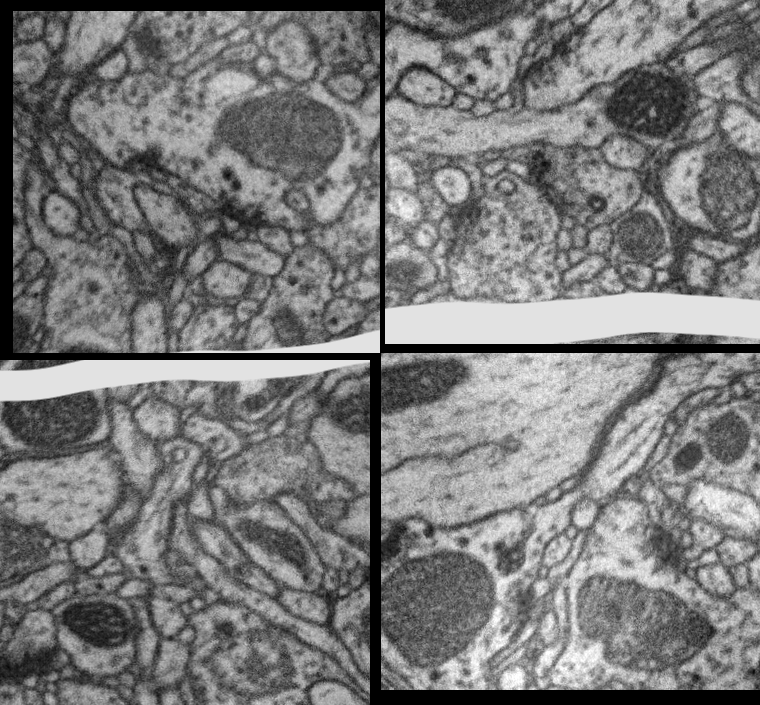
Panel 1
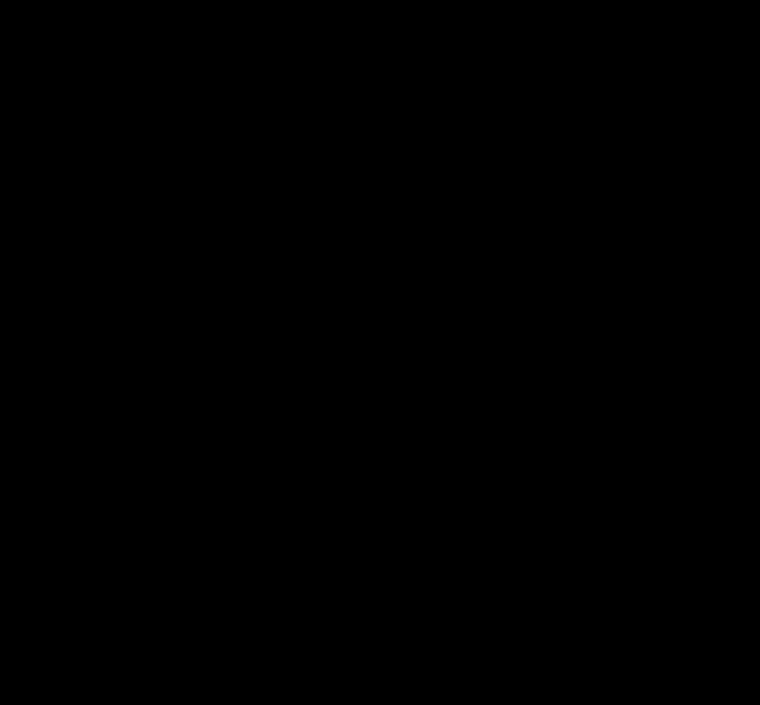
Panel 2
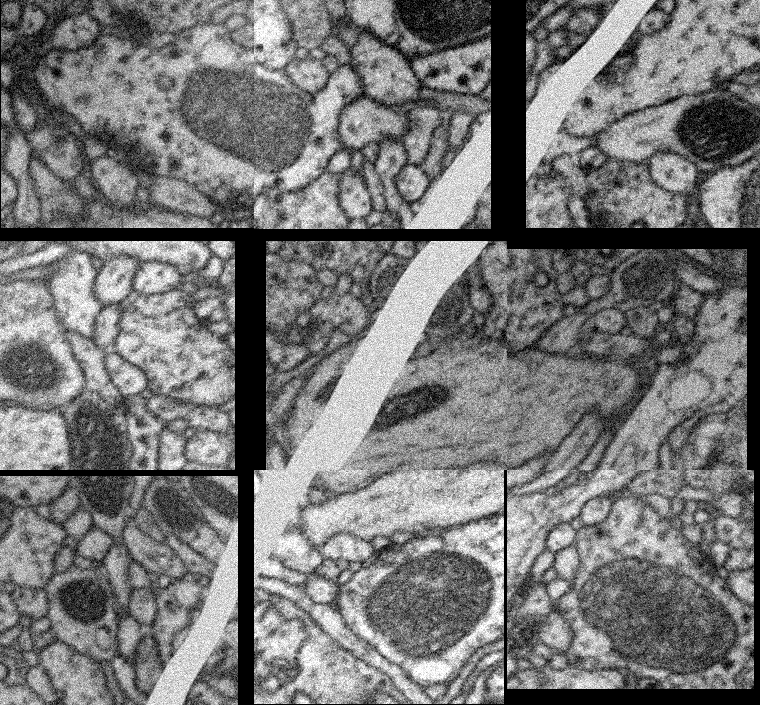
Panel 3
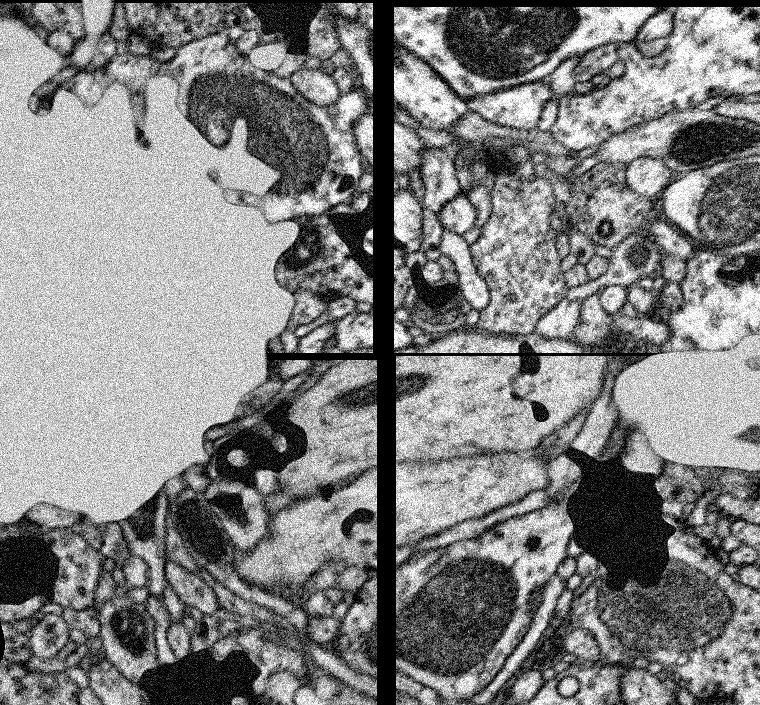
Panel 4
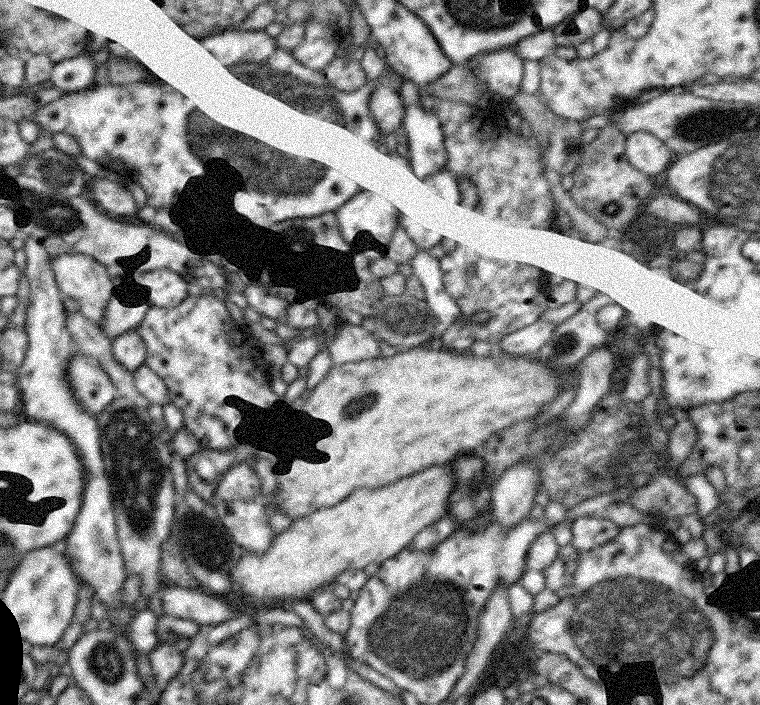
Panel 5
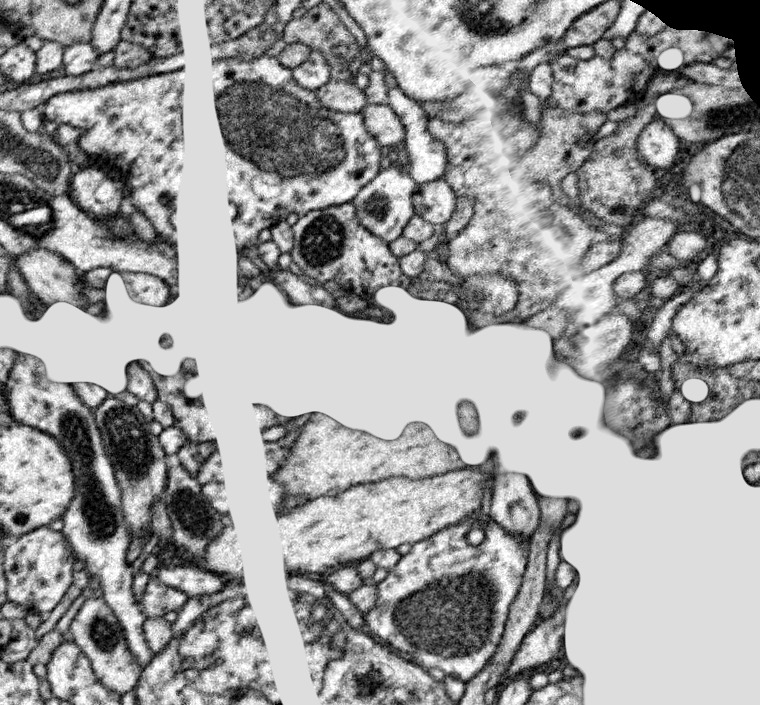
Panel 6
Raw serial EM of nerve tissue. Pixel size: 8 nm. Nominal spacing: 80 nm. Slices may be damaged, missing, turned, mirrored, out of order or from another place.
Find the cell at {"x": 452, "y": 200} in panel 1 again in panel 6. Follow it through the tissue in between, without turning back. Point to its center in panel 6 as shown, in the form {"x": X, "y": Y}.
{"x": 434, "y": 201}

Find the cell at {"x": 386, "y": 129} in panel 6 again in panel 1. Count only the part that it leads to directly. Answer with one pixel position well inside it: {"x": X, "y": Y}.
{"x": 653, "y": 105}

